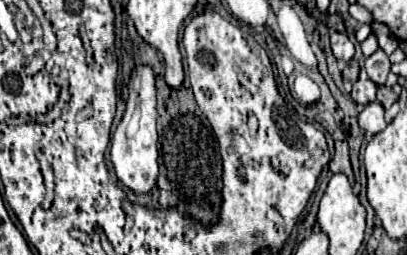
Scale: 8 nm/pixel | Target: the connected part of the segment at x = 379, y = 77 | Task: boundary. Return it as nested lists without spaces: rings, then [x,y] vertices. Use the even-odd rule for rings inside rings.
[[[379,47],[373,55],[365,57],[365,71],[367,71],[369,79],[371,79],[375,85],[383,85],[383,83],[385,83],[389,69],[391,69],[389,57],[385,55],[385,51],[383,51],[381,47]]]

